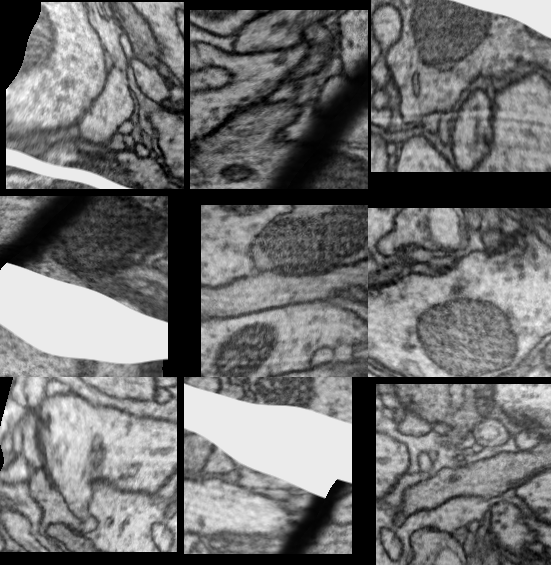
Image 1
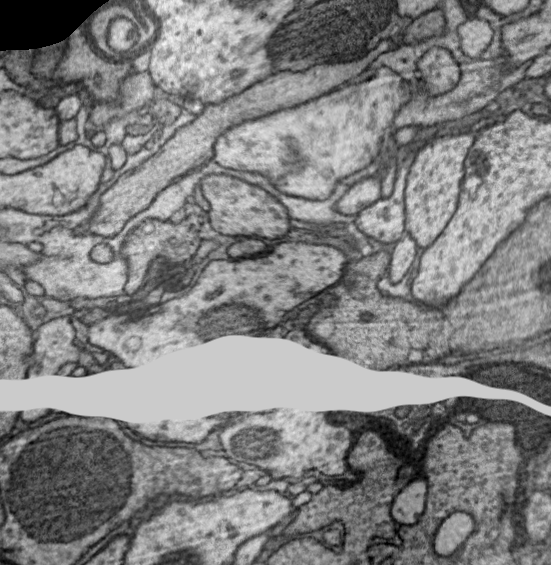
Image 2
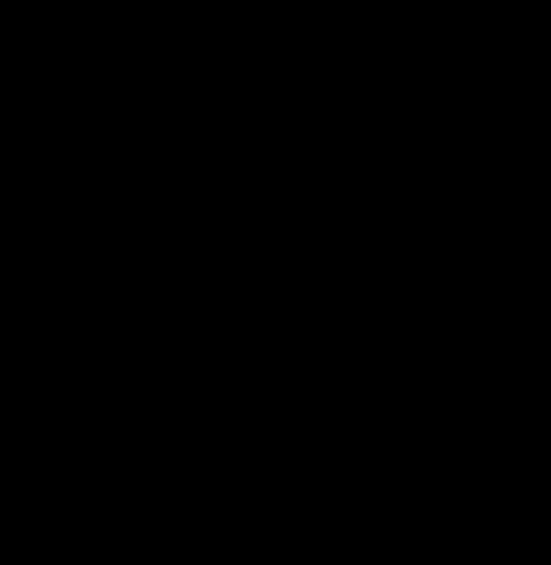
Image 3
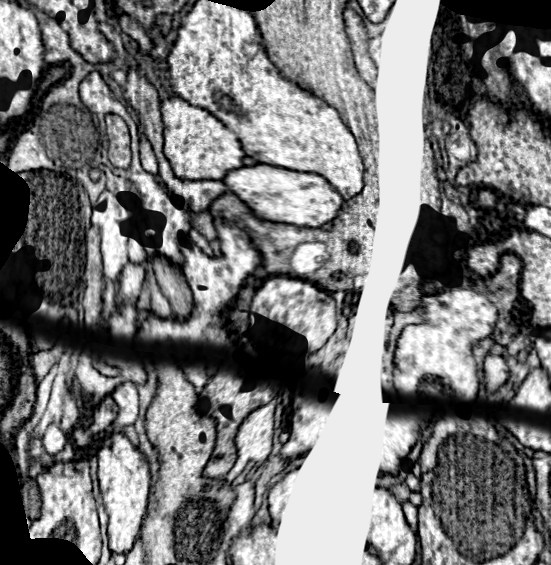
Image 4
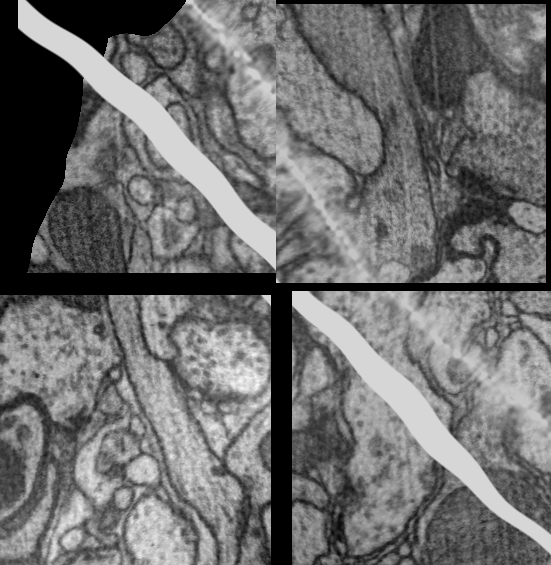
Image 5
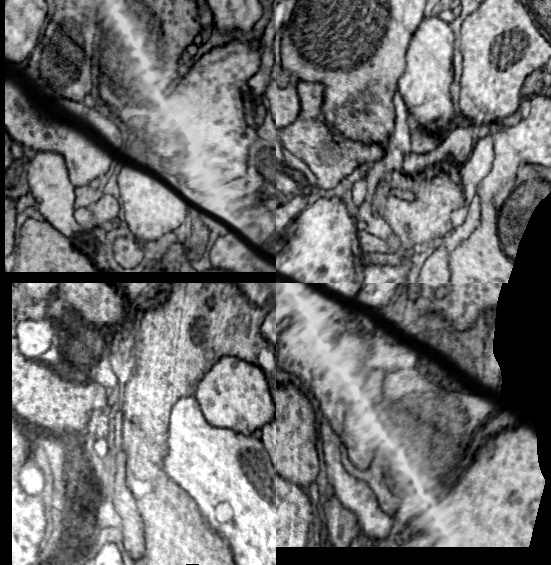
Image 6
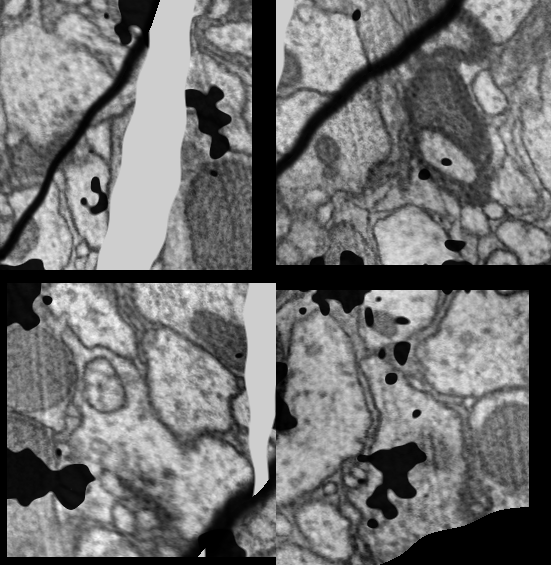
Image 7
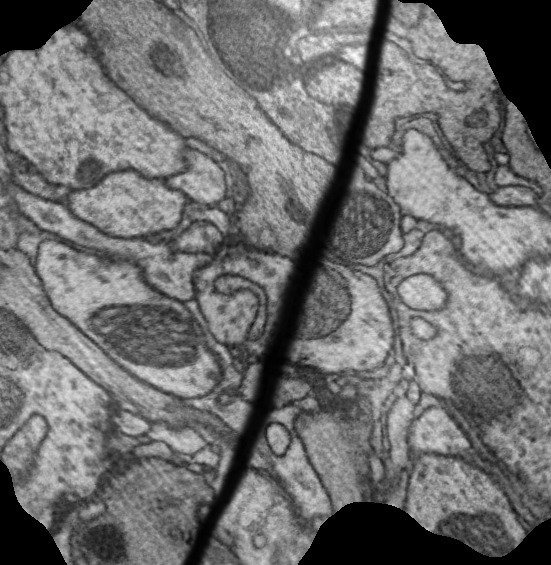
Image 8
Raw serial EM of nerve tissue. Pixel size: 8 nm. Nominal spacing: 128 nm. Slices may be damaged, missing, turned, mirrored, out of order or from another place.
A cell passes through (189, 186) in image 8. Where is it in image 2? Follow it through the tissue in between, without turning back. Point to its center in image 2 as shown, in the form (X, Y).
(404, 254)

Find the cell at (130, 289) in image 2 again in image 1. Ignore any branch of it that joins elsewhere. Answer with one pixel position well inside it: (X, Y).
(411, 228)

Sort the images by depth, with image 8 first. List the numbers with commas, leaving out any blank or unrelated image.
8, 1, 2, 5, 4, 6, 7

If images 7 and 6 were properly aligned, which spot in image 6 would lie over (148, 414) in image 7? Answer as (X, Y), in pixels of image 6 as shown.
(328, 394)

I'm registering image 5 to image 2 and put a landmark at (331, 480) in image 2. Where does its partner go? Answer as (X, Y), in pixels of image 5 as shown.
(489, 276)

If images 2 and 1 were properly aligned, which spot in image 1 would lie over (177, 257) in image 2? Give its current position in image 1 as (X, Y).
(434, 232)

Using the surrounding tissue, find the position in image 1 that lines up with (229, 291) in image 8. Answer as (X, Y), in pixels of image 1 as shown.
(215, 78)

